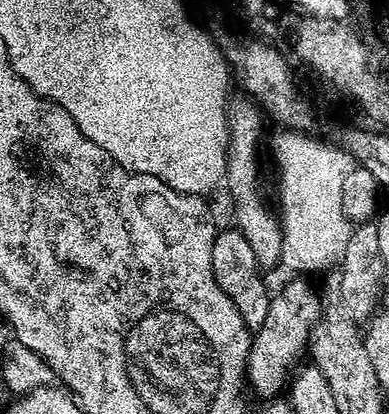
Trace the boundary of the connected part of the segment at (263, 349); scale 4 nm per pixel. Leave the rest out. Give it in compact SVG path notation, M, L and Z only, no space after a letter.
M290 278L279 292L275 291L270 297L268 318L264 318L264 322L253 333L246 359L246 374L249 383L254 383L255 394L262 396L258 398L277 397L281 393L278 391L287 387L288 373L303 359L302 352L304 356L313 330L322 316L323 297L306 280L309 279Z

